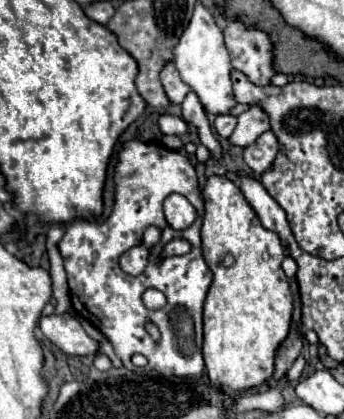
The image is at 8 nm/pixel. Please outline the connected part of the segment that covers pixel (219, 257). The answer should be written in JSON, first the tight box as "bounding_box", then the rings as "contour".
{"bounding_box":[201,177,293,391],"contour":[[[209,177],[201,192],[205,201],[205,217],[201,227],[203,257],[213,271],[213,283],[209,287],[203,311],[205,343],[203,357],[207,375],[213,383],[229,387],[233,391],[249,391],[267,383],[275,371],[275,351],[283,343],[292,323],[293,298],[289,291],[287,275],[281,271],[285,249],[279,235],[265,229],[255,211],[245,201],[241,189],[227,177]]]}

